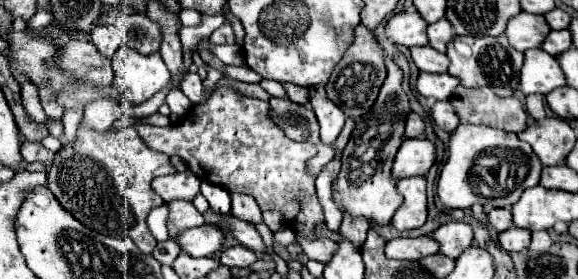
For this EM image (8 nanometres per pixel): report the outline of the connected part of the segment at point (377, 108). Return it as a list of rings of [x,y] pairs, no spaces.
[[[387,58],[387,80],[381,86],[373,108],[361,120],[355,120],[355,130],[343,150],[343,164],[333,192],[333,198],[343,212],[349,212],[351,216],[365,216],[379,226],[391,222],[395,210],[401,206],[401,194],[397,192],[397,182],[391,176],[391,166],[403,142],[405,120],[409,114],[411,108],[409,96],[403,90],[403,72]]]

